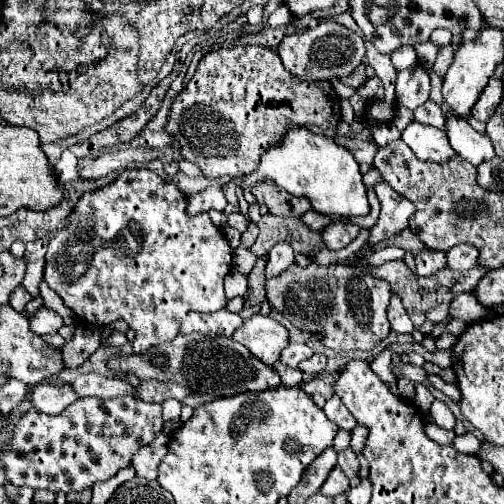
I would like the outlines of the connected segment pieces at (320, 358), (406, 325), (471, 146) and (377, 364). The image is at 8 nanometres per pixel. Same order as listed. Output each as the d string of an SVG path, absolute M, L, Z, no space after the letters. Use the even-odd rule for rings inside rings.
M314 354L312 358L300 362L298 368L306 374L320 374L326 368L326 354Z
M392 294L392 300L390 300L390 308L388 308L388 320L392 324L392 330L394 332L400 332L400 334L412 334L412 322L402 306L402 300Z
M454 112L446 114L446 134L454 152L474 166L494 158L490 140L484 134L478 134L466 118L460 118Z
M382 350L382 352L372 360L370 368L372 368L372 372L374 372L378 378L382 378L382 380L390 386L390 390L392 390L394 394L400 394L398 388L396 388L396 376L394 376L394 372L392 372L392 362L390 362L390 358L392 358L392 352L390 352L390 350Z

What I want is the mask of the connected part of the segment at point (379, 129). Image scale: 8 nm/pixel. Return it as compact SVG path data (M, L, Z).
M388 123L374 124L372 126L373 138L380 147L401 138L401 132Z

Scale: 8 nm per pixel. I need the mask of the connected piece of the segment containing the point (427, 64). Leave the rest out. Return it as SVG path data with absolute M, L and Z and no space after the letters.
M430 41L419 43L414 46L418 63L426 69L431 69L438 55L438 46Z

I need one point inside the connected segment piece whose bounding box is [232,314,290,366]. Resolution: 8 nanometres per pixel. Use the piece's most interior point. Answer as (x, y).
(265, 337)

